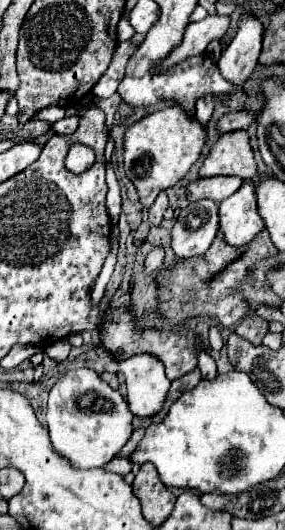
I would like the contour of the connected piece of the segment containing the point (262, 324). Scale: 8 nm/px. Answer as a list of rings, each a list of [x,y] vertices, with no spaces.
[[[251,312],[249,316],[243,318],[243,322],[235,328],[235,332],[243,338],[247,338],[253,344],[261,344],[263,336],[267,334],[267,320],[259,318],[255,312]]]

